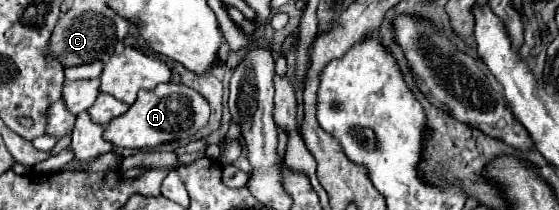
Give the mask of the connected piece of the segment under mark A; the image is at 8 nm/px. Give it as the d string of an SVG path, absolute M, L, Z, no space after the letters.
M160 83L150 91L140 91L136 103L130 105L124 115L112 119L106 125L104 139L114 143L118 149L154 149L162 143L192 139L206 127L202 125L204 119L210 119L210 105L198 91L186 85Z

